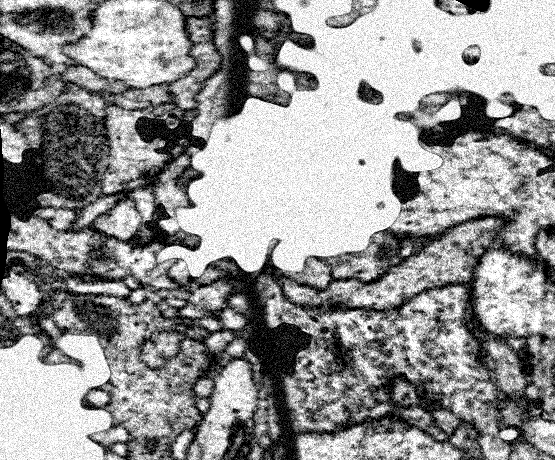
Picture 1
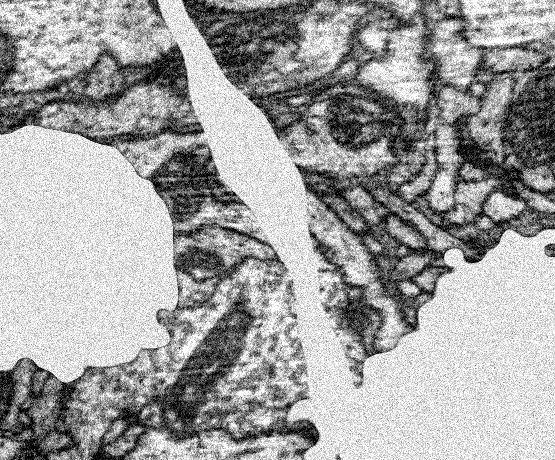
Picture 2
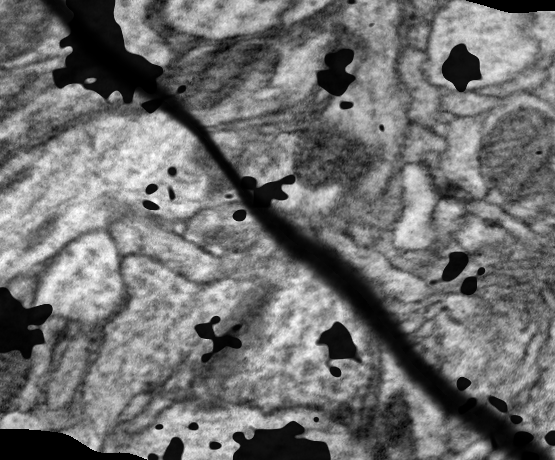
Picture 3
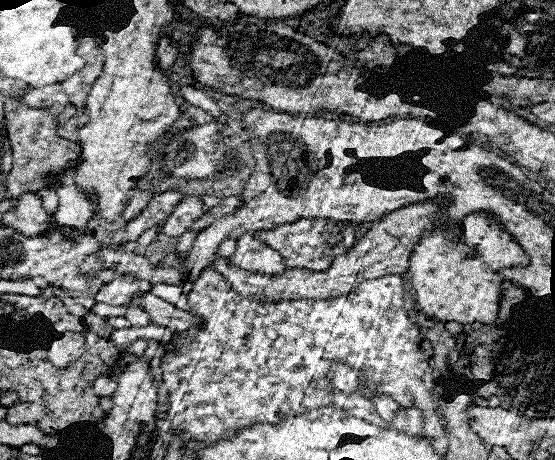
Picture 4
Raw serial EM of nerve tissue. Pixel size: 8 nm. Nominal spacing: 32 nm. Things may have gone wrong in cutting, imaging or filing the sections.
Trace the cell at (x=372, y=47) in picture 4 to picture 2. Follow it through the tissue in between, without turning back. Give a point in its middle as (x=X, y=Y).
(x=105, y=81)

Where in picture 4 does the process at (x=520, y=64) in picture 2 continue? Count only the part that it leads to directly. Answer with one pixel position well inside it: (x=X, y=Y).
(x=44, y=97)

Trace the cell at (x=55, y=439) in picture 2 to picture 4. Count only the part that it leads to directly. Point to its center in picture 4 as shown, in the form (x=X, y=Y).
(x=527, y=440)

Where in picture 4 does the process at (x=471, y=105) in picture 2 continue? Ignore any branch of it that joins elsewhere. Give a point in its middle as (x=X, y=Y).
(x=69, y=131)

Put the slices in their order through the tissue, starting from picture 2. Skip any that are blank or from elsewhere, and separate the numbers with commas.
2, 3, 1, 4

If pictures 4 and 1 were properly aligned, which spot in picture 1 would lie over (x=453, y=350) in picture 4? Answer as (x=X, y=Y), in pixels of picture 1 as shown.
(x=515, y=362)

